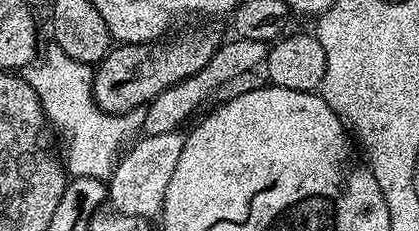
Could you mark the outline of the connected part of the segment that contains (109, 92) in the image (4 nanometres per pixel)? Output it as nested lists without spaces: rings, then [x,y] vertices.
[[[213,31],[186,44],[181,43],[170,51],[160,51],[157,43],[113,45],[93,72],[93,99],[108,115],[126,115],[136,107],[145,107],[182,79],[203,69],[203,65],[213,59],[218,46],[219,38]]]

